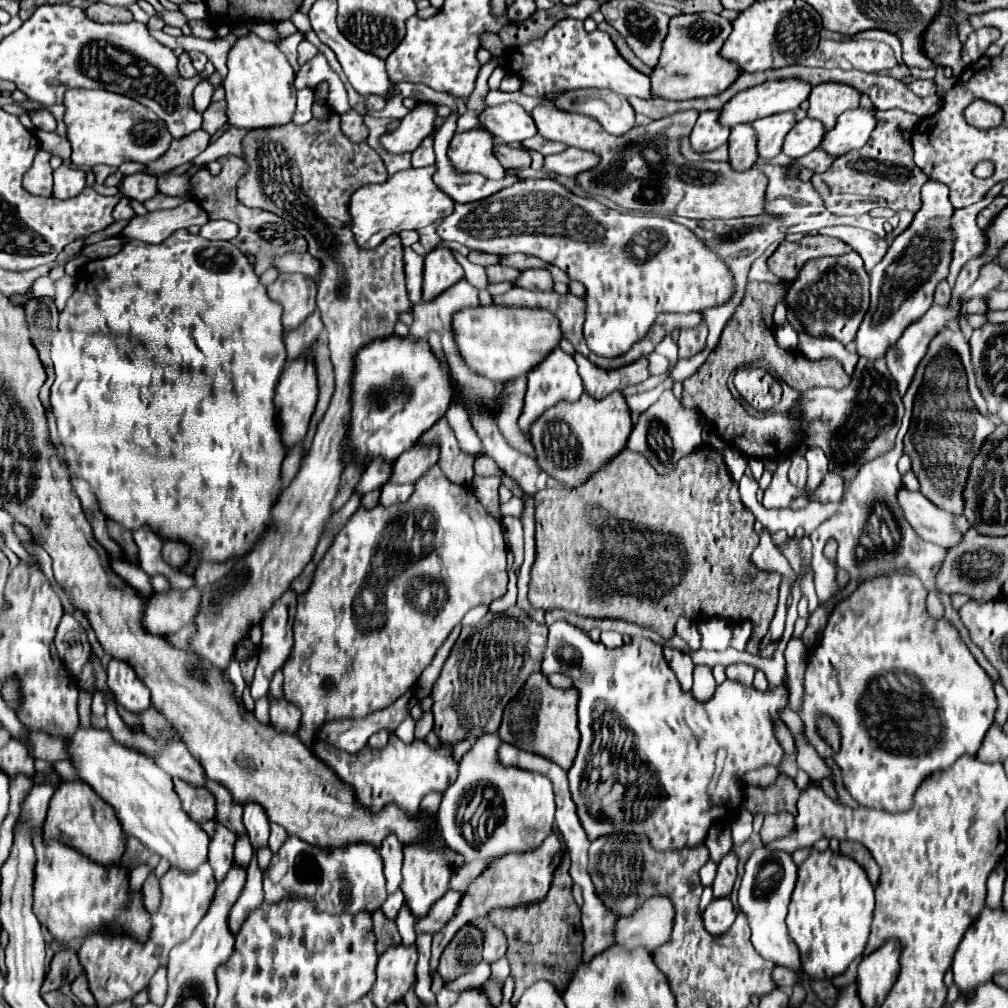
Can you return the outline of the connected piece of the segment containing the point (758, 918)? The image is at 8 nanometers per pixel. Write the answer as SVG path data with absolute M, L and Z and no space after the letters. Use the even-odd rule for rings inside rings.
M758 848L750 860L746 862L746 872L742 876L742 884L738 890L738 908L746 914L750 930L752 930L752 946L764 960L772 960L778 966L800 970L800 952L790 934L786 932L786 912L790 904L790 894L796 884L796 864L792 862L792 856L786 852L770 852L766 848ZM766 864L776 864L776 880L764 884L760 882L758 874Z

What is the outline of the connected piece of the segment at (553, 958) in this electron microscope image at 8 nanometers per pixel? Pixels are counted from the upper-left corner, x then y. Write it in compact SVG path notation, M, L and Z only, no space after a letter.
M564 856L562 866L554 874L552 888L548 896L524 908L510 910L492 910L488 918L508 936L508 958L512 966L512 976L516 978L514 1004L520 1000L524 990L538 982L546 980L554 984L560 992L570 982L570 972L580 964L582 956L582 926L580 926L580 908L572 898L572 878L568 874L570 860Z

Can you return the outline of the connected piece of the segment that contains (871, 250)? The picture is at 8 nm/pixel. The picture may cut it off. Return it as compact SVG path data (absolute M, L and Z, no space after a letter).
M826 226L826 228L820 228L818 234L828 234L828 236L840 238L846 244L850 244L862 256L868 272L882 260L882 256L888 250L888 242L884 238L880 238L880 236L876 236L876 234L868 232L868 230L862 230L862 228Z

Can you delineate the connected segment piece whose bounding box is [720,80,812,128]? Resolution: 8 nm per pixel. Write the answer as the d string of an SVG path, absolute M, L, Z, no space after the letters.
M776 80L752 86L738 92L722 108L720 122L732 128L742 122L754 122L764 116L796 110L794 106L800 106L808 98L810 90L810 84L802 84L802 80Z

